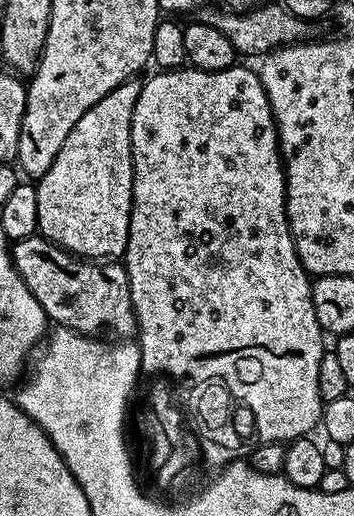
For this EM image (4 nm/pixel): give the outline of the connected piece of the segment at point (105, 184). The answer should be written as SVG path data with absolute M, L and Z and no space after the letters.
M140 79L124 80L107 98L95 102L67 134L51 170L36 181L40 235L75 256L98 262L124 257L133 209L131 118L141 86Z

